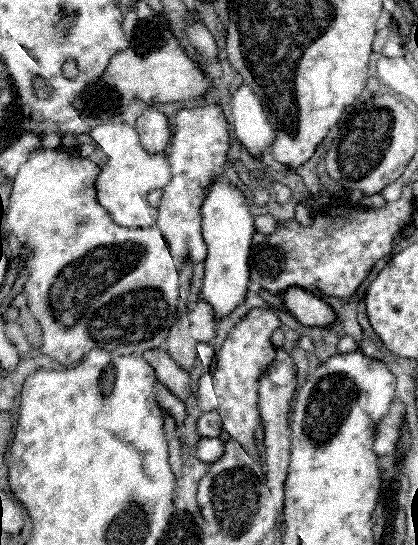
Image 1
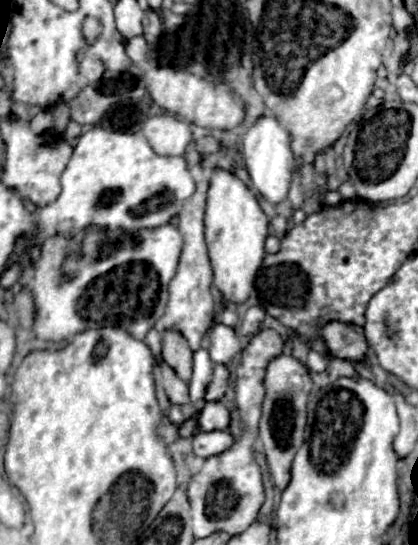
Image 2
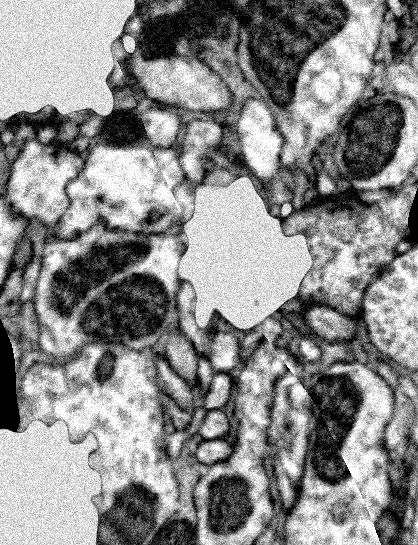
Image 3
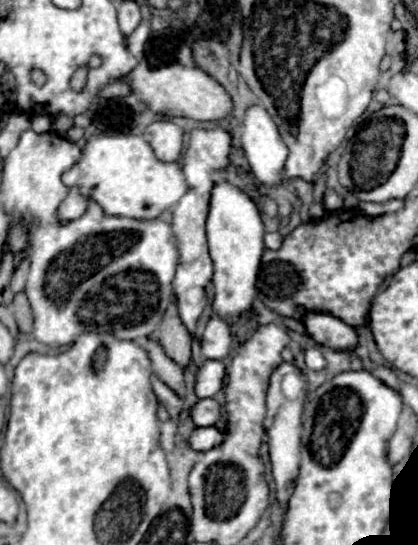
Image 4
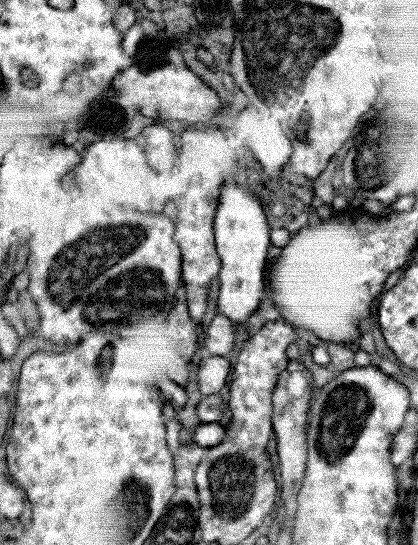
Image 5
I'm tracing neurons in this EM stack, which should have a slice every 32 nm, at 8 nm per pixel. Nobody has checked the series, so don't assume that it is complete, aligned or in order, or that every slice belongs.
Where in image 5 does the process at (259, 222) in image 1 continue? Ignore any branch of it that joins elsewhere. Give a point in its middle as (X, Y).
(281, 238)

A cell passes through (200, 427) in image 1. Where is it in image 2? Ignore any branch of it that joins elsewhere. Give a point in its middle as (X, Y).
(216, 417)

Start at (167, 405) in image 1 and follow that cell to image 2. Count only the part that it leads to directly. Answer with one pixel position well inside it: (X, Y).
(178, 414)

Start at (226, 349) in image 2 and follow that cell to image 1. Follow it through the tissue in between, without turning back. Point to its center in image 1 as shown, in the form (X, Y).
(201, 321)

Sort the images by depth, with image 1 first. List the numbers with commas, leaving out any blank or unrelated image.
1, 5, 4, 3, 2

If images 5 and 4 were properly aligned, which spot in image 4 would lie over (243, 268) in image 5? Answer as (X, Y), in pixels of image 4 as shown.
(237, 270)

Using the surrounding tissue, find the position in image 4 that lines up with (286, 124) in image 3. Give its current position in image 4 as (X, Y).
(292, 135)

